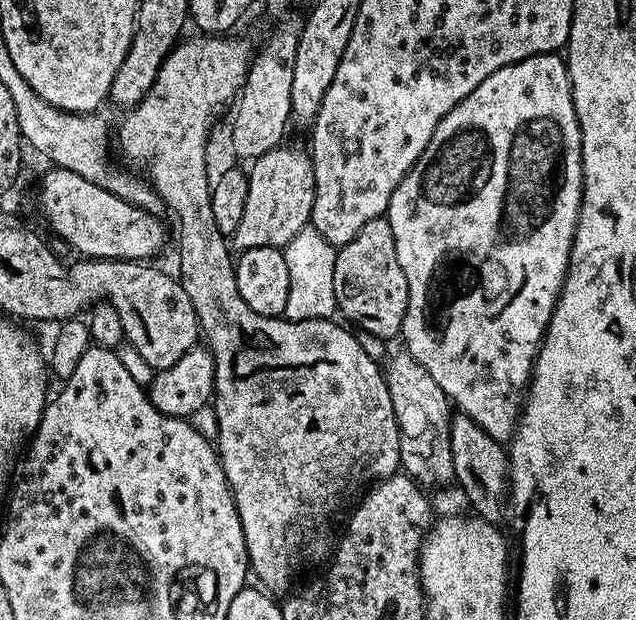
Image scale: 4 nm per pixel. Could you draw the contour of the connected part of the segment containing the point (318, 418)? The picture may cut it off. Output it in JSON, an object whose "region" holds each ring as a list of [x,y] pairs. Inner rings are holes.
{"region":[[[196,34],[197,36],[193,36],[190,40],[187,38],[182,39],[180,43],[173,48],[173,50],[169,53],[166,59],[162,62],[161,68],[158,70],[157,77],[154,80],[154,84],[151,86],[150,90],[146,95],[142,98],[141,101],[138,102],[133,108],[128,109],[124,113],[121,125],[118,128],[115,128],[115,144],[121,147],[121,156],[123,159],[126,160],[129,165],[132,166],[134,169],[137,168],[145,168],[144,175],[147,177],[150,184],[153,185],[153,188],[157,192],[157,196],[161,199],[162,205],[167,209],[170,208],[171,211],[177,215],[177,224],[181,227],[181,272],[179,271],[180,279],[183,281],[185,285],[185,289],[187,290],[187,298],[191,298],[191,306],[195,306],[195,314],[197,315],[197,322],[199,325],[199,332],[200,335],[203,337],[204,343],[207,345],[209,351],[211,351],[214,360],[214,388],[213,388],[213,395],[211,399],[211,407],[215,414],[215,418],[218,422],[218,430],[215,437],[215,447],[217,450],[218,456],[221,458],[221,468],[225,472],[225,480],[229,483],[229,488],[233,492],[233,501],[235,502],[235,506],[239,510],[239,518],[243,522],[243,538],[247,542],[247,554],[249,555],[249,566],[252,572],[252,575],[255,577],[257,575],[256,583],[260,585],[264,591],[270,594],[278,594],[277,592],[281,592],[280,594],[285,594],[290,591],[294,587],[293,579],[297,576],[297,571],[300,570],[304,564],[309,564],[312,560],[321,560],[324,561],[327,556],[327,548],[325,552],[325,544],[321,541],[321,535],[325,532],[325,527],[329,524],[329,519],[332,518],[333,515],[336,514],[337,511],[340,510],[344,504],[352,505],[354,501],[358,499],[362,495],[363,490],[368,489],[370,485],[374,483],[376,480],[385,480],[389,476],[394,475],[401,468],[401,447],[399,446],[399,426],[397,425],[397,419],[395,418],[395,406],[391,406],[391,394],[387,390],[387,382],[385,381],[385,373],[383,371],[382,365],[375,361],[372,361],[371,358],[367,358],[366,351],[359,346],[359,342],[357,341],[356,335],[351,331],[344,323],[336,324],[336,319],[313,319],[313,320],[301,320],[301,321],[293,321],[288,320],[286,318],[282,318],[280,316],[264,316],[263,314],[255,314],[255,310],[251,310],[251,306],[247,306],[247,302],[243,302],[243,294],[239,294],[239,286],[237,285],[237,270],[235,267],[235,260],[234,257],[231,255],[229,257],[229,252],[231,253],[231,244],[230,241],[227,239],[226,233],[223,233],[219,230],[219,226],[215,226],[215,214],[211,214],[211,187],[208,184],[207,178],[207,164],[205,162],[205,147],[207,146],[208,134],[209,131],[213,128],[213,125],[217,123],[219,117],[222,115],[221,112],[225,108],[225,103],[232,101],[234,97],[240,93],[241,87],[245,84],[245,76],[249,72],[249,62],[251,59],[251,52],[248,52],[247,49],[243,48],[239,43],[233,40],[225,40],[229,38],[222,38],[220,35],[217,34]]]}

